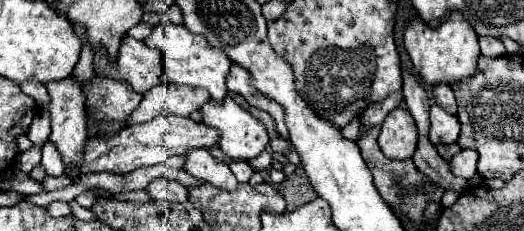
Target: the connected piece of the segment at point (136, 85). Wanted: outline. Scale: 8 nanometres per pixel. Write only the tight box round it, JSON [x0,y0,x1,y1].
[94,36,162,94]

